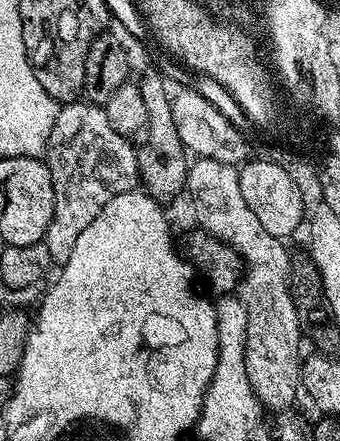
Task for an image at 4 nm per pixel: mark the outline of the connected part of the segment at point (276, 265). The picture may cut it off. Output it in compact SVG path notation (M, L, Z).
M196 158L188 167L188 185L186 187L186 198L192 201L192 214L196 217L195 225L201 230L210 232L210 236L214 236L218 240L228 243L232 246L234 252L238 254L244 262L244 276L240 279L238 287L238 297L244 303L246 308L246 376L250 376L250 384L254 388L254 396L259 400L261 407L265 411L273 410L274 413L280 414L283 410L288 410L296 402L296 390L301 389L300 385L300 367L302 365L302 353L300 354L300 333L302 327L300 325L300 317L296 315L294 308L294 300L292 299L292 259L293 255L288 254L288 250L281 239L270 236L270 232L266 232L266 228L262 228L262 223L258 221L258 216L254 216L254 212L250 212L250 208L246 204L246 199L242 197L242 188L240 187L240 171L230 164L222 164L218 160L210 160L209 158Z

